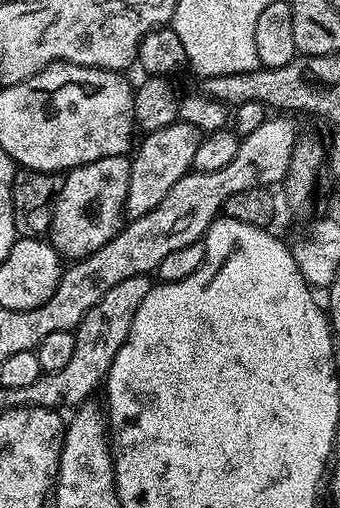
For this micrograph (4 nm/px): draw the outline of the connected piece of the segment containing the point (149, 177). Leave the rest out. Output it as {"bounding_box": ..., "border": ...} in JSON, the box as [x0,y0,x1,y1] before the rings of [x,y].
{"bounding_box":[124,124,203,220],"border":[[[168,124],[154,132],[144,133],[141,145],[136,145],[131,156],[131,182],[127,186],[124,215],[129,220],[147,214],[147,210],[155,210],[163,198],[167,198],[167,190],[179,182],[193,168],[195,150],[199,150],[203,133],[190,124]]]}

